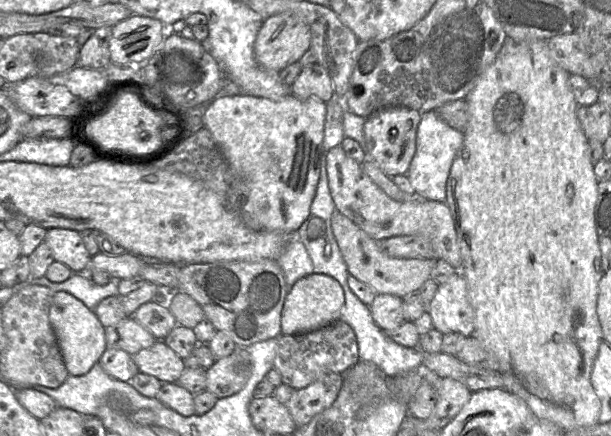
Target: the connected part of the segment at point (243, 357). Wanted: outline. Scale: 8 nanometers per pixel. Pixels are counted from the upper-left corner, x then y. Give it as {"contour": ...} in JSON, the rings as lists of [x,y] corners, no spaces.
{"contour":[[[246,347],[218,359],[206,370],[206,391],[218,399],[230,397],[243,389],[252,373],[252,359]]]}

